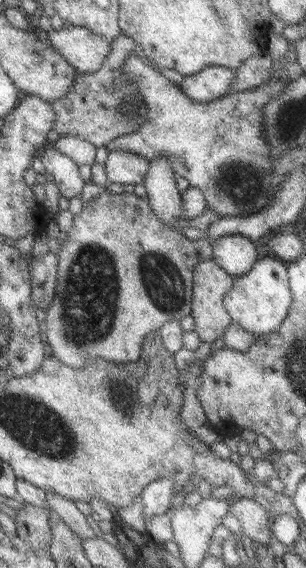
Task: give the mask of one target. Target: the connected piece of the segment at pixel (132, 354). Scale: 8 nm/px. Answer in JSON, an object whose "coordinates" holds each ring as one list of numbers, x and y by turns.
{"coordinates":[[103,191,92,198,80,214,75,216,74,225,67,234,67,240,62,244,62,250,58,257,58,287,56,287,56,298,52,301,52,306,47,312,46,319,46,342,51,347,53,355,58,357,62,364,73,366,75,369,85,367,91,361,104,359,106,361,118,363,120,365,132,365,141,360,144,353,145,339,160,329,168,321,178,321,182,317,190,316,193,313,193,273,196,265,202,260,211,259,213,255,212,245,206,238,190,240,184,234,184,231,178,231,175,227,166,225,160,217,153,211,153,207,147,199,140,199,134,193,114,194,109,191]]}

